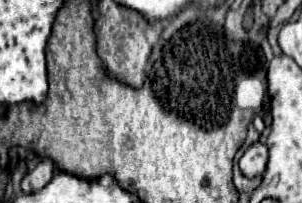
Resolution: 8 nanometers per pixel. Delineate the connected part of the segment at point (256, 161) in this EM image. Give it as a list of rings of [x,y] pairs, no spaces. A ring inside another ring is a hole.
[[[253,142],[239,160],[239,168],[245,176],[261,176],[267,164],[267,146],[263,142]]]

